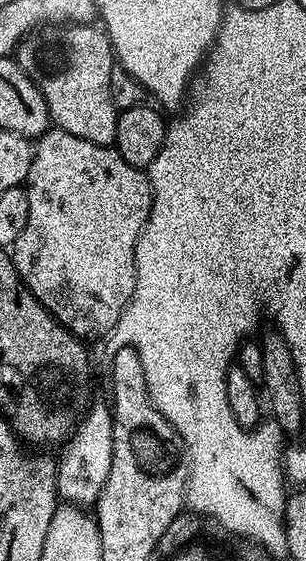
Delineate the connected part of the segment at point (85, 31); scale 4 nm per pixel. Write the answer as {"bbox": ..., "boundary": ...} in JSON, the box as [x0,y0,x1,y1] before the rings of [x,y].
{"bbox":[16,23,119,144],"boundary":[[[71,23],[43,28],[18,44],[16,60],[42,86],[51,122],[57,128],[68,131],[68,135],[80,135],[88,143],[115,144],[119,110],[112,103],[110,80],[116,58],[109,37],[97,24]]]}

